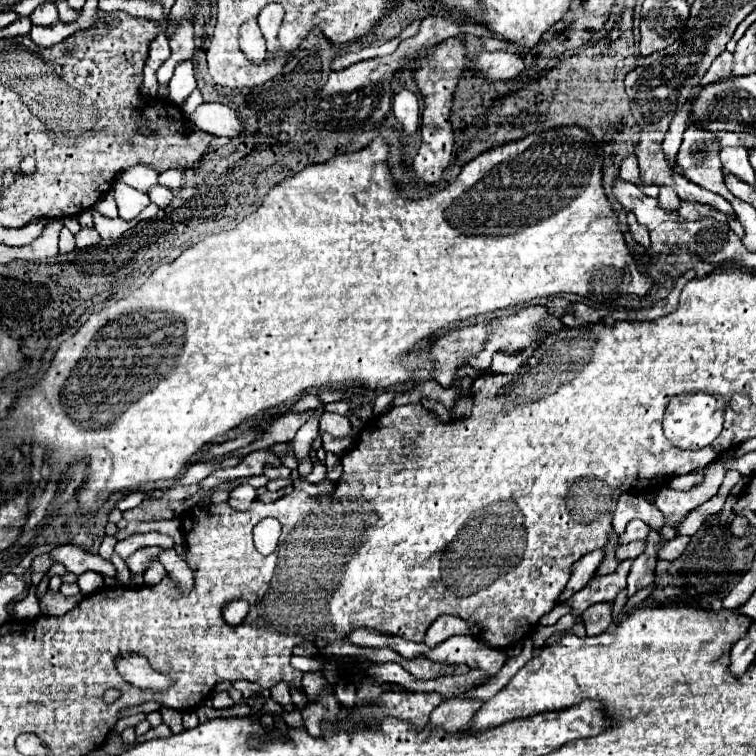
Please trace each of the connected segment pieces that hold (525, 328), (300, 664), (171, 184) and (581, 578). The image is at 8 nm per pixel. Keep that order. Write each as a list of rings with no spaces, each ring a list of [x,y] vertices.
[[[527,306],[513,316],[493,318],[489,322],[491,332],[487,336],[487,342],[485,342],[481,354],[473,354],[473,358],[467,358],[467,364],[485,372],[489,368],[495,352],[525,348],[527,344],[531,344],[535,340],[535,336],[537,336],[535,326],[547,314],[549,312],[543,306]]]
[[[291,656],[291,666],[301,670],[301,672],[313,672],[313,670],[321,670],[323,662],[317,658],[305,658],[305,656]]]
[[[165,170],[163,174],[159,174],[159,184],[169,188],[169,190],[177,190],[181,186],[181,178],[183,178],[183,172],[179,170]]]
[[[593,550],[589,554],[585,554],[581,560],[577,560],[573,564],[573,572],[571,572],[571,578],[565,586],[565,590],[559,594],[557,602],[565,602],[567,598],[571,598],[575,592],[579,592],[595,574],[599,562],[603,560],[603,550]]]

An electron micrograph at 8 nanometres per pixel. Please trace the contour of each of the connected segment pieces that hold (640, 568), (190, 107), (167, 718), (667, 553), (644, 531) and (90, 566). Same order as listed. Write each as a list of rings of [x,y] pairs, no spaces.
[[[651,530],[647,542],[647,548],[633,560],[631,572],[627,578],[627,592],[633,596],[637,590],[649,586],[655,580],[655,564],[657,564],[657,544],[659,544],[659,532]]]
[[[195,88],[195,90],[191,92],[191,96],[185,100],[185,104],[181,106],[181,110],[183,110],[185,116],[189,116],[189,114],[199,106],[199,104],[203,104],[203,96],[201,96],[201,92]]]
[[[162,707],[160,712],[163,722],[170,727],[173,734],[178,734],[183,730],[181,712],[165,707]]]
[[[673,538],[673,540],[669,540],[661,550],[659,550],[659,560],[675,560],[675,558],[679,558],[681,554],[679,554],[679,548],[685,548],[685,540],[679,540],[679,538]]]
[[[631,520],[625,529],[625,532],[619,536],[619,544],[629,544],[636,540],[645,540],[649,534],[649,526],[643,520]]]
[[[61,546],[61,548],[55,548],[51,554],[55,562],[63,562],[65,568],[77,576],[87,570],[93,570],[111,578],[117,576],[117,568],[111,564],[111,560],[103,560],[99,554],[91,554],[87,550],[81,550],[79,546]]]

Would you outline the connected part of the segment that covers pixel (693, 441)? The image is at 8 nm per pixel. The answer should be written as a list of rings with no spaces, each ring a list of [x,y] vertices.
[[[707,392],[677,394],[667,404],[667,410],[663,416],[663,432],[671,444],[675,444],[683,450],[705,448],[721,434],[723,410],[725,410],[725,400],[719,398],[717,394],[707,394]]]

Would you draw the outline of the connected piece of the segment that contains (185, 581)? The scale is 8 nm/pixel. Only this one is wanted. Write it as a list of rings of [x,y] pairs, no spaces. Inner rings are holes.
[[[175,548],[163,550],[163,552],[159,554],[159,562],[165,566],[167,574],[171,574],[171,576],[179,582],[179,586],[181,586],[185,592],[193,588],[193,572],[189,570],[187,562],[175,552]]]

